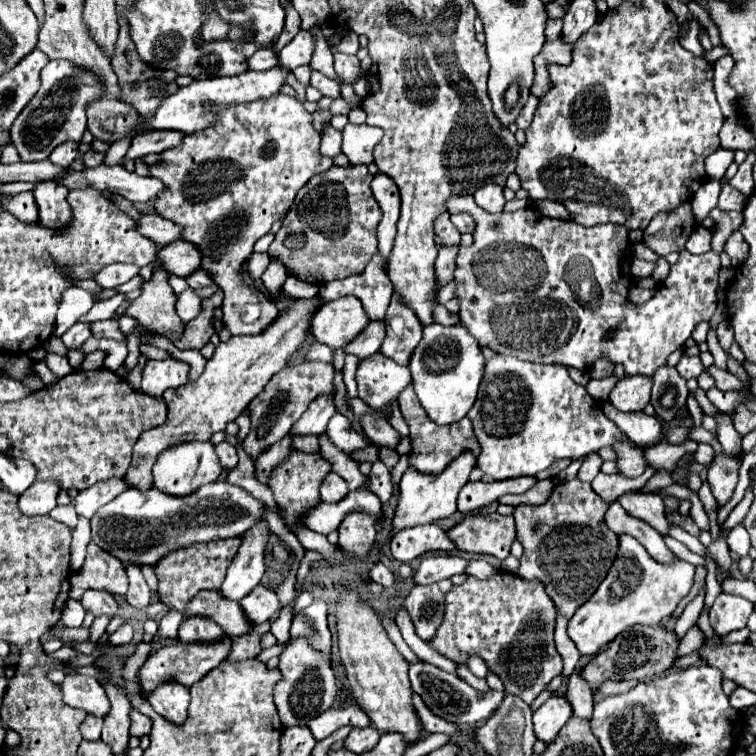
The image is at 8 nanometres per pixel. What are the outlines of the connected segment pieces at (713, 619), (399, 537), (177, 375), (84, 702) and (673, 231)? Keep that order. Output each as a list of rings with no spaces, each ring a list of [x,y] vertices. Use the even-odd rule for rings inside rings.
[[[720,593],[710,609],[710,625],[718,637],[746,627],[750,613],[754,611],[752,603],[744,597]]]
[[[436,523],[408,527],[392,537],[392,557],[402,563],[412,561],[424,555],[426,551],[450,551],[450,549],[456,549],[456,545],[452,545],[452,541]]]
[[[174,357],[166,361],[148,361],[142,373],[142,391],[152,397],[162,397],[170,387],[180,387],[188,383],[190,365]]]
[[[66,675],[60,685],[64,691],[64,701],[68,705],[84,709],[94,717],[106,717],[110,713],[110,699],[94,677]]]
[[[690,201],[680,203],[676,209],[658,213],[644,229],[644,243],[660,257],[668,253],[680,253],[696,227],[696,219]]]

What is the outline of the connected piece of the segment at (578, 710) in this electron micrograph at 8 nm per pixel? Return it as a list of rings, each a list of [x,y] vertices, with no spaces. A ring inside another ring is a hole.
[[[576,669],[570,679],[568,679],[568,687],[566,687],[566,697],[568,701],[572,701],[572,709],[576,717],[582,719],[590,719],[592,717],[592,705],[594,705],[594,695],[590,691],[588,681],[584,681],[582,677],[582,669]]]

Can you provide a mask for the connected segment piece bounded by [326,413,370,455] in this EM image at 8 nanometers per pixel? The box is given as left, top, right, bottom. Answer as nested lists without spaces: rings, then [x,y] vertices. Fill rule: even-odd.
[[[334,413],[334,417],[330,419],[328,427],[326,427],[326,437],[346,455],[352,455],[358,449],[364,449],[370,445],[368,437],[358,433],[352,423],[342,415],[342,413]]]

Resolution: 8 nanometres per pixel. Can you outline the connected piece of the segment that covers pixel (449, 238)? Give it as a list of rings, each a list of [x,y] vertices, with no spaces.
[[[442,213],[434,223],[436,235],[442,239],[444,245],[460,245],[460,231],[452,225],[450,213]]]

